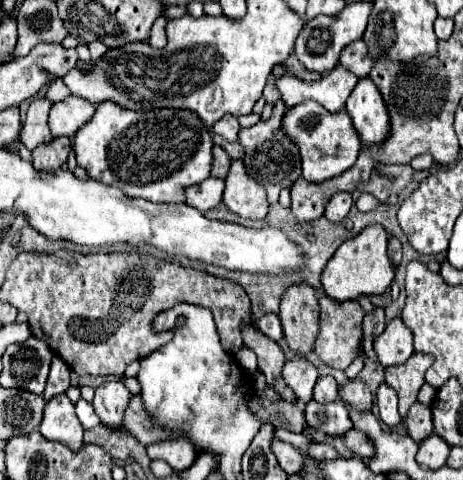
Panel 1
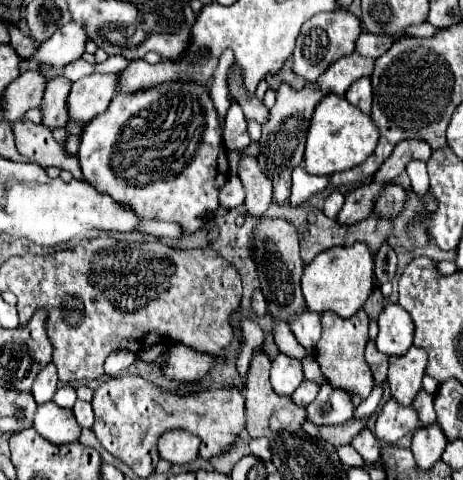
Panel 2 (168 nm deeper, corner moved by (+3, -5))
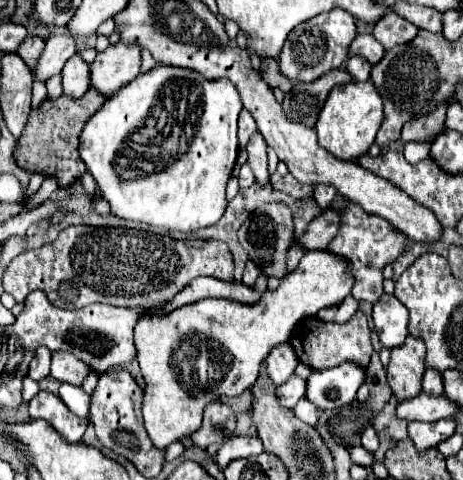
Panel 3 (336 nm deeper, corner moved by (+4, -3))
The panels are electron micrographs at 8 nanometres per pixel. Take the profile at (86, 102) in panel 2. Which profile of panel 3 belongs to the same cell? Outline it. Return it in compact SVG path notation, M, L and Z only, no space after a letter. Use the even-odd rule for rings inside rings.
M117 41L103 53L97 53L91 65L91 87L111 97L131 83L141 73L141 51L139 43Z

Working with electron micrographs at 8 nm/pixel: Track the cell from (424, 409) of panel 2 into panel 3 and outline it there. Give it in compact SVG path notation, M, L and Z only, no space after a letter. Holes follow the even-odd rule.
M427 369L423 375L423 391L429 395L441 395L443 393L443 377L435 369Z

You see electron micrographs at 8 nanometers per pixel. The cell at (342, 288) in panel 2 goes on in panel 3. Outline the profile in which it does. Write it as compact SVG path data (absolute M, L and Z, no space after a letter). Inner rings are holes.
M307 251L303 255L303 259L299 261L297 269L287 273L275 291L267 289L261 295L259 303L245 305L245 303L237 303L237 301L229 301L229 299L201 299L197 303L175 309L165 317L143 317L135 327L135 345L137 345L137 359L139 359L141 375L145 379L143 407L141 407L143 421L145 421L145 429L149 433L151 441L155 443L155 447L169 447L171 443L179 441L183 435L195 433L201 427L203 409L211 401L217 401L221 395L239 397L245 389L253 387L253 383L259 377L261 361L267 357L267 351L271 351L271 347L275 347L279 343L285 343L289 339L291 331L295 329L295 325L303 317L317 315L319 309L341 303L351 293L351 283L353 283L353 279L349 275L345 259L333 257L333 255L329 255L329 251ZM191 331L198 331L192 334L198 335L201 339L215 339L215 343L219 343L223 347L223 351L227 351L227 355L231 355L231 367L223 367L223 375L219 377L219 393L189 393L179 383L179 375L175 375L175 371L171 371L171 347L175 347L175 339L179 339L179 335L191 335Z

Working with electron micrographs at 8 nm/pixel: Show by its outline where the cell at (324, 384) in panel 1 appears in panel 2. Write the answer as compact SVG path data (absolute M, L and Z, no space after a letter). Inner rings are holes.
M302 381L302 385L296 389L296 393L292 393L292 401L296 401L298 405L308 405L318 397L320 385L314 381Z

